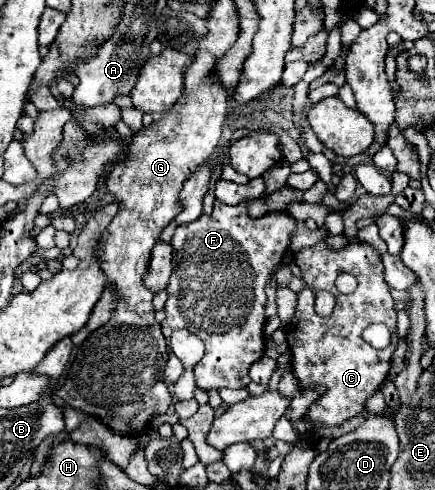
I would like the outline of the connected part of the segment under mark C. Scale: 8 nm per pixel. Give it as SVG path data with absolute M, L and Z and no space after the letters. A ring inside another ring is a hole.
M318 243L314 247L306 247L302 249L298 255L296 255L296 265L302 269L302 279L306 281L308 289L298 293L298 305L296 305L296 311L294 311L294 317L292 321L286 325L286 343L288 343L288 349L292 353L292 373L298 381L300 387L308 389L308 387L316 387L316 385L322 385L324 387L324 393L312 401L312 405L308 407L308 413L304 415L304 419L308 421L310 427L320 427L320 425L328 425L328 427L334 427L334 425L342 425L344 421L352 419L354 415L360 415L364 413L364 407L366 407L366 401L382 387L382 383L386 381L388 377L388 371L390 371L390 359L392 359L392 353L396 349L396 341L398 341L398 333L396 333L396 309L394 309L394 303L392 303L392 295L390 295L390 287L384 283L384 273L382 273L382 261L380 261L380 255L366 243L348 243L344 249L340 251L334 251L330 247L326 247L326 243ZM344 271L344 273L352 273L356 279L358 279L358 287L354 293L350 295L342 295L334 281L338 277L338 273ZM314 289L328 289L330 293L336 295L336 307L332 311L330 317L320 317L316 315L314 311ZM372 323L386 323L392 331L392 343L386 347L386 349L374 349L372 345L368 345L364 339L362 339L362 331L372 325Z

